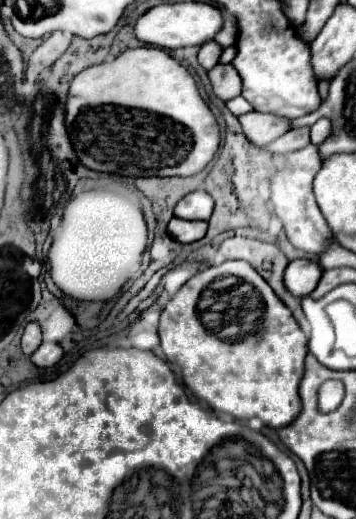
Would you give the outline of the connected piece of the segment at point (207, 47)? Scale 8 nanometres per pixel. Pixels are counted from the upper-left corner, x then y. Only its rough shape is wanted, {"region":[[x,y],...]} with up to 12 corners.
{"region":[[217,43],[201,45],[197,61],[203,69],[217,65],[221,47]]}

